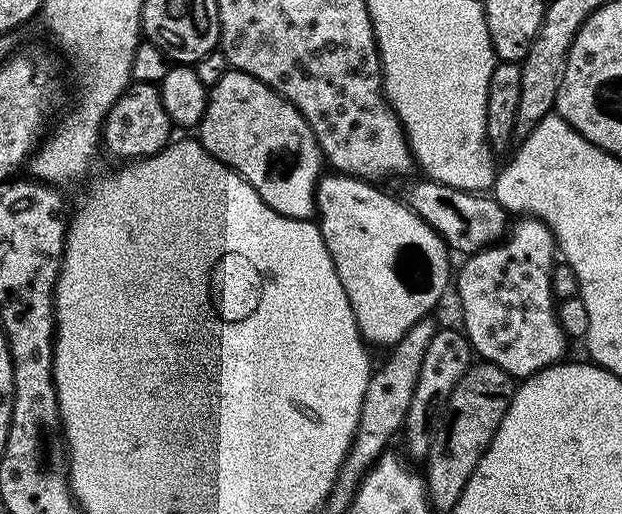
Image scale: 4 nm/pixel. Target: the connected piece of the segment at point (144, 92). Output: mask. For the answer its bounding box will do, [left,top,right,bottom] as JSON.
[102,81,174,163]

